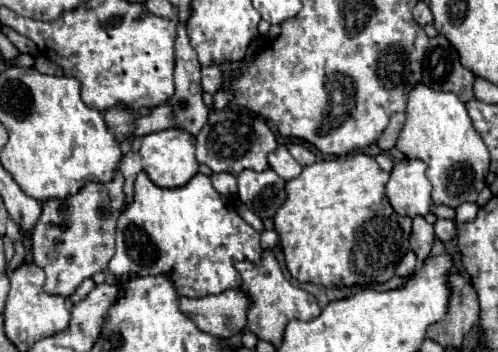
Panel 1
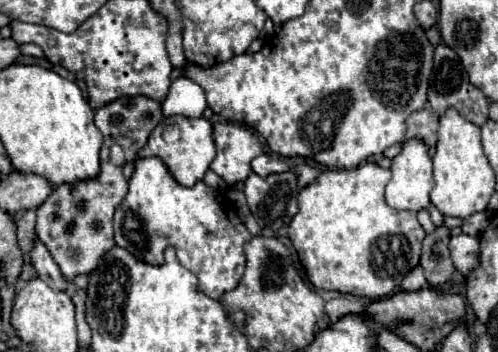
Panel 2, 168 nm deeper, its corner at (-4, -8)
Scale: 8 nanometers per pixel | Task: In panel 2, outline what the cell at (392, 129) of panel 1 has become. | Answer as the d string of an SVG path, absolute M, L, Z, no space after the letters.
M429 108L413 112L407 118L407 138L413 136L421 138L429 146L437 144L437 128L439 128L439 116L433 114Z

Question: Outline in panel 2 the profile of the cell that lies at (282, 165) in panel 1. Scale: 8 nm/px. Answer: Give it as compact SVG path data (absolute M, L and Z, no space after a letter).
M261 154L251 162L251 172L259 176L269 176L273 172L285 172L285 170L289 170L289 166L279 156L273 154Z

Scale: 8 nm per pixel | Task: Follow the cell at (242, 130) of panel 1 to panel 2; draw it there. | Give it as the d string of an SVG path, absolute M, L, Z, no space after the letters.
M221 122L213 126L217 156L211 170L221 176L229 186L245 180L251 174L251 160L263 154L259 138L245 126Z

